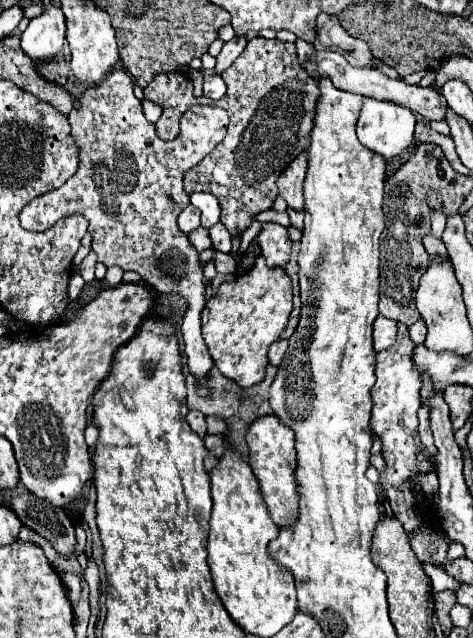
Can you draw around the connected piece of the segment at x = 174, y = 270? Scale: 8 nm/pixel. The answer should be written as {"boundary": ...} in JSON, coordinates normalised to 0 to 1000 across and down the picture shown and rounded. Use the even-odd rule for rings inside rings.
{"boundary":[[[243,110],[218,129],[197,138],[184,138],[163,166],[146,176],[150,213],[167,232],[167,260],[163,270],[121,298],[104,298],[70,310],[44,332],[44,354],[53,361],[99,361],[121,345],[171,335],[188,348],[188,367],[197,370],[192,389],[205,395],[205,408],[222,417],[252,417],[260,423],[290,426],[319,451],[340,461],[378,461],[395,470],[395,489],[387,495],[387,536],[391,555],[400,561],[400,580],[421,599],[421,618],[438,618],[438,586],[450,574],[450,561],[438,552],[429,524],[425,524],[425,486],[438,476],[438,442],[429,433],[429,414],[421,395],[400,379],[400,373],[378,361],[374,339],[387,326],[400,323],[400,304],[387,298],[387,276],[400,263],[425,254],[480,210],[480,179],[467,169],[450,166],[404,166],[383,185],[383,210],[349,223],[332,213],[332,204],[311,191],[298,160],[281,147],[281,129],[268,113]]]}

